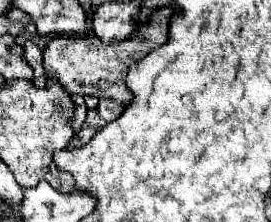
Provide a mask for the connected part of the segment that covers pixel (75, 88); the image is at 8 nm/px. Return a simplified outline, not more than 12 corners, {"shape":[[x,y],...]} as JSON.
{"shape":[[60,36],[44,48],[46,76],[68,94],[130,102],[130,40]]}

